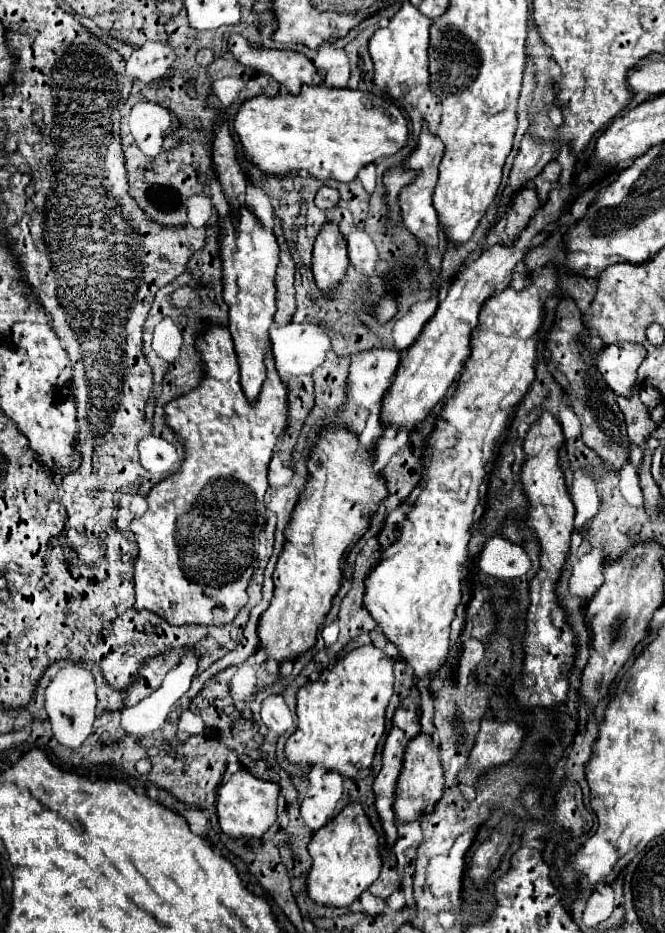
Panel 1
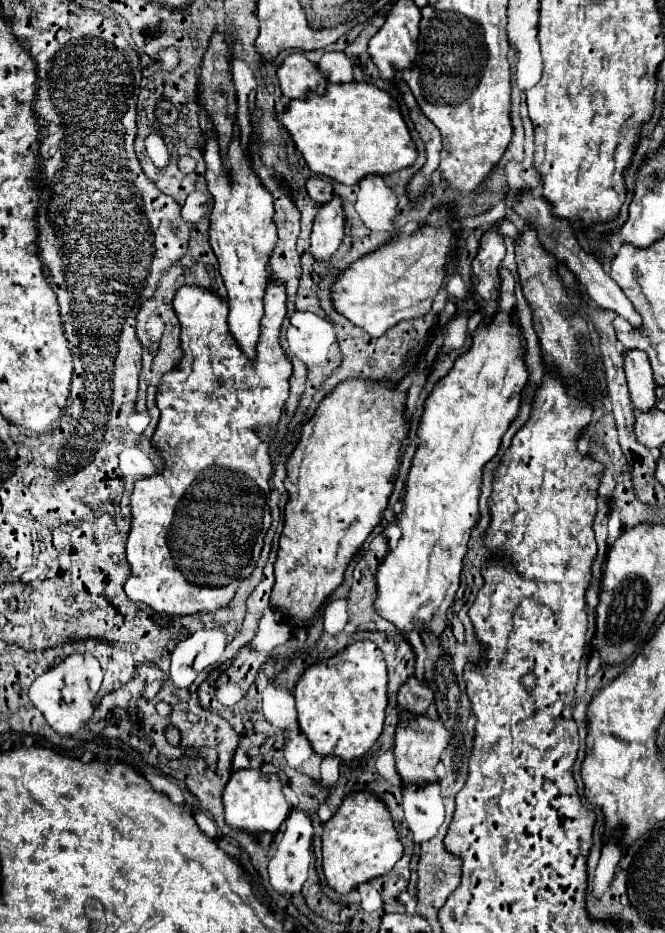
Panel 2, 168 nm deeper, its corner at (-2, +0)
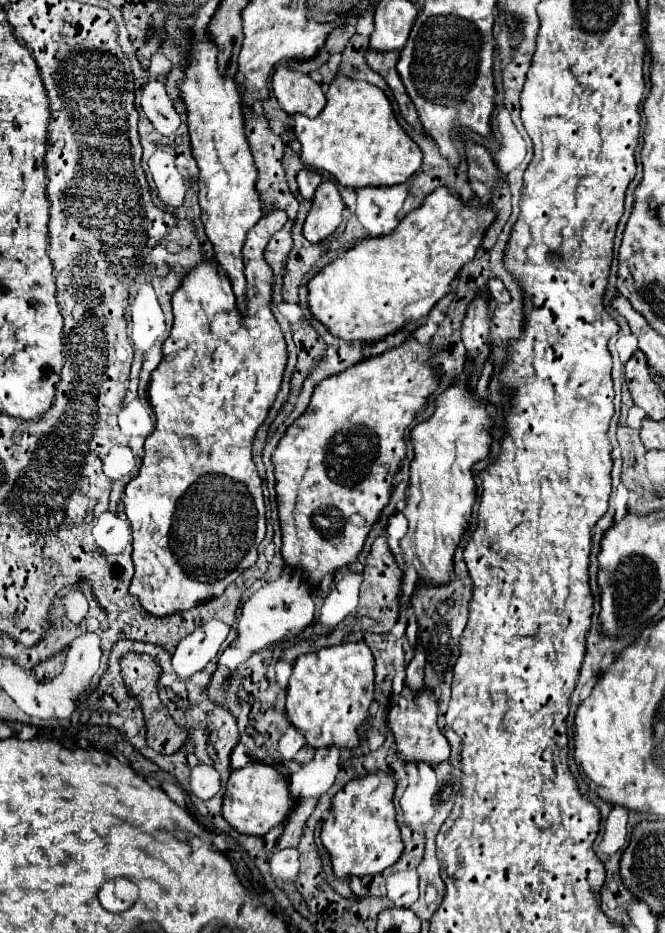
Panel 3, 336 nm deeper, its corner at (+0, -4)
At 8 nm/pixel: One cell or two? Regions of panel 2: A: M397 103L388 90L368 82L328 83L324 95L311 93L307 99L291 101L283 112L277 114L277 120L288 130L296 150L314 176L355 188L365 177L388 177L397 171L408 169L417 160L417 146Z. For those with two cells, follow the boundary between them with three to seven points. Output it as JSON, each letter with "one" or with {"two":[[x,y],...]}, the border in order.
{"A":"one"}

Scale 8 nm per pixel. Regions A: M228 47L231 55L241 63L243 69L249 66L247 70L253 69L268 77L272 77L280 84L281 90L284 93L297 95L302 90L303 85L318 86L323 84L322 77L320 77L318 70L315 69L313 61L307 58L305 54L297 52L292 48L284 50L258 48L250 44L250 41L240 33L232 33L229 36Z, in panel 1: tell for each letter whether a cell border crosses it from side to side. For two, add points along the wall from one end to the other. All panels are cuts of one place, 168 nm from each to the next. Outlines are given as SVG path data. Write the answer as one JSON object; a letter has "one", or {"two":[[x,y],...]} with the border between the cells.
{"A":"one"}

